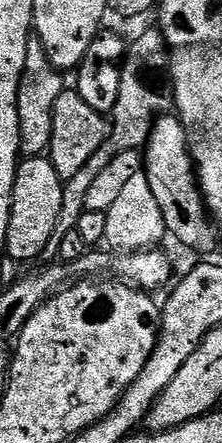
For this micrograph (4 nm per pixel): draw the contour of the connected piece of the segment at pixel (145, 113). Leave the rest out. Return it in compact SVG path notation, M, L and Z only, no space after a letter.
M158 29L147 30L135 43L128 45L121 72L121 92L117 92L117 104L113 111L113 121L107 131L105 144L93 152L93 157L77 171L77 176L66 179L63 184L61 196L61 216L57 216L57 224L53 227L53 236L49 236L49 243L45 246L41 260L44 263L52 263L58 259L61 248L61 240L65 236L75 233L77 220L81 220L85 204L85 192L93 184L93 179L109 165L113 156L121 156L121 152L130 150L142 151L147 145L151 129L156 118L166 115L175 104L175 90L171 86L171 56L167 49L167 42L163 39Z

